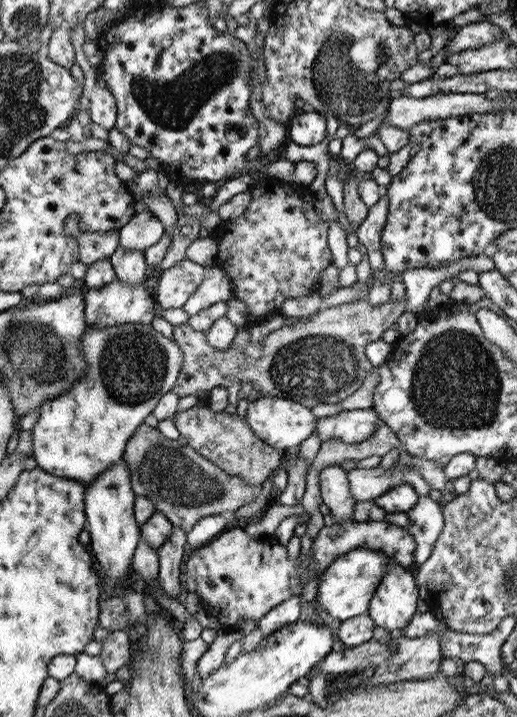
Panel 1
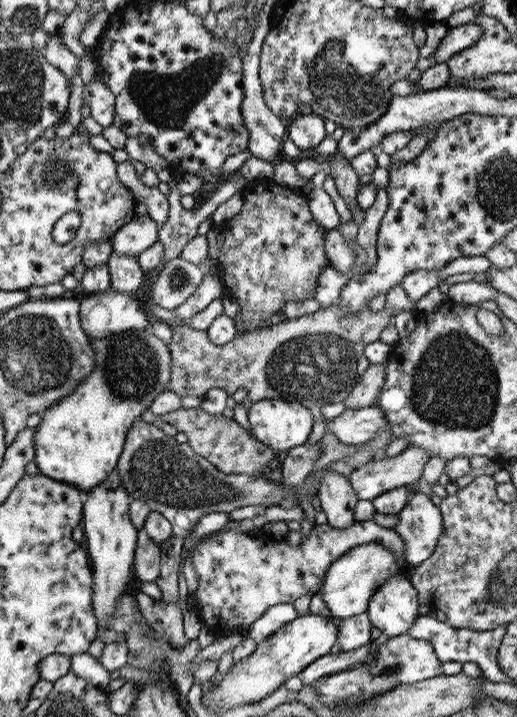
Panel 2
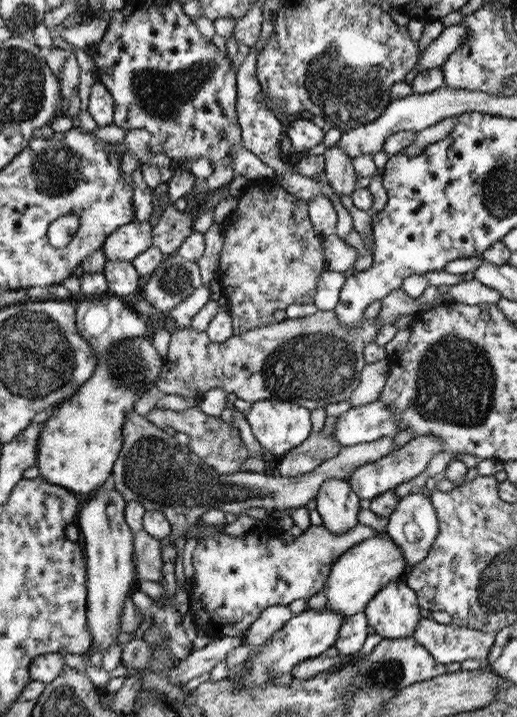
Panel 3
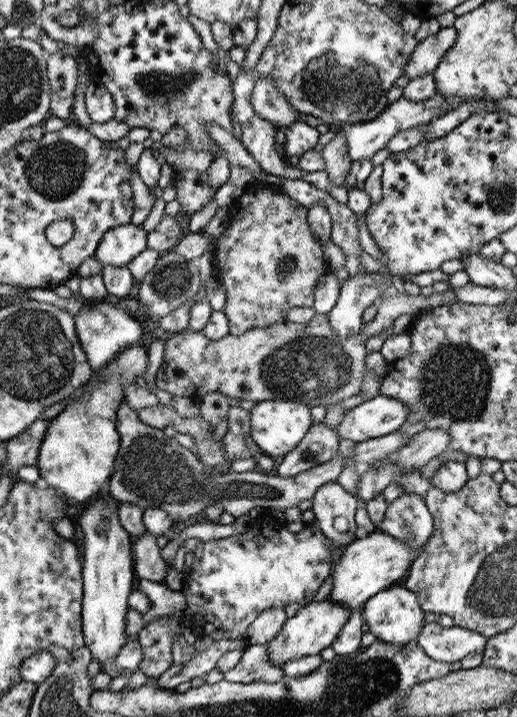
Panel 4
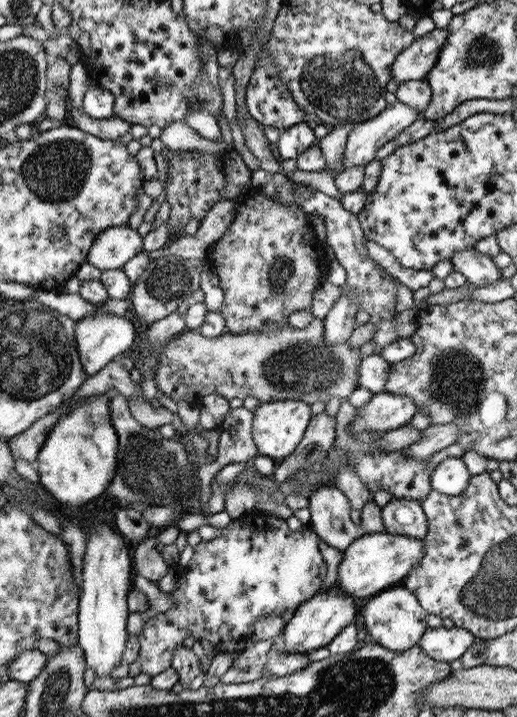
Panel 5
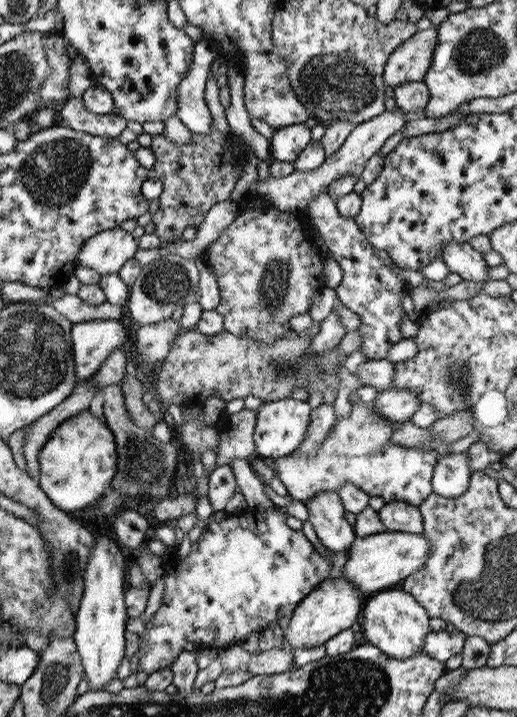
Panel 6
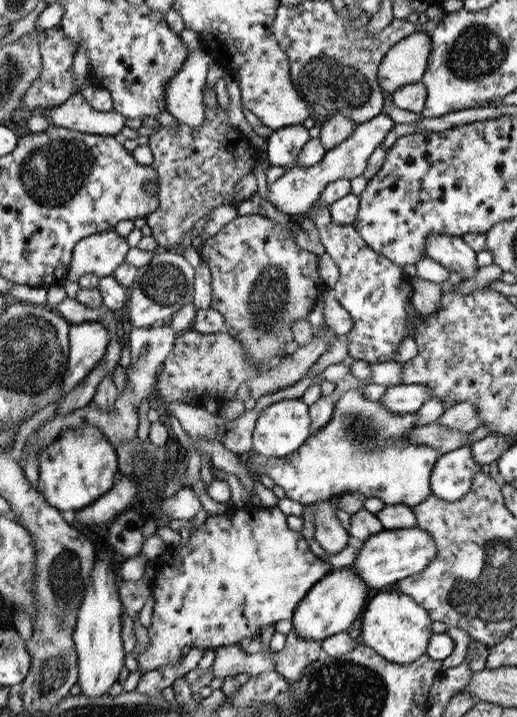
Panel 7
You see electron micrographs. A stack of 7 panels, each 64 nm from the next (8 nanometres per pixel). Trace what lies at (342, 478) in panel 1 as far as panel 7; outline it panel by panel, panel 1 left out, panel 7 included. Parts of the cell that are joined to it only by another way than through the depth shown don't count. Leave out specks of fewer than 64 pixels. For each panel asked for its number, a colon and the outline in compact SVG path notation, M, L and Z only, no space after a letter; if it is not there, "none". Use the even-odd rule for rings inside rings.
2: M329 470L321 478L321 484L315 490L315 496L319 498L321 512L325 514L329 526L347 528L355 524L355 506L359 498L345 476Z
3: M329 478L321 484L315 496L315 510L321 516L321 526L333 534L345 534L359 524L359 496L341 478Z
4: M327 482L317 488L311 502L315 526L321 530L321 534L331 542L345 546L351 544L357 528L353 522L353 514L359 508L355 498L337 482Z
5: M333 484L315 488L307 508L311 514L309 526L327 546L345 552L347 546L359 538L359 530L349 520L349 502Z
6: M323 492L311 500L305 502L305 508L309 512L309 522L313 524L313 530L319 538L319 542L335 552L349 550L355 540L355 530L345 522L345 510L339 502L337 492Z
7: M333 498L311 504L315 510L315 540L327 554L337 554L351 544L351 536L341 528L341 522L335 516L335 504Z

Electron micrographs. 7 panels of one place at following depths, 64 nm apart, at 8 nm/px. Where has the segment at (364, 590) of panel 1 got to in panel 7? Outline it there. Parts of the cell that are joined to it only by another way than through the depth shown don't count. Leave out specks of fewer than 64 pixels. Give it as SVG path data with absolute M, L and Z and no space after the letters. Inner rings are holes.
M403 528L403 530L383 530L375 536L369 536L365 542L357 544L359 554L355 562L349 566L353 572L365 580L373 594L381 590L391 590L397 580L419 574L429 566L429 562L437 556L437 544L429 536L429 532L421 528Z

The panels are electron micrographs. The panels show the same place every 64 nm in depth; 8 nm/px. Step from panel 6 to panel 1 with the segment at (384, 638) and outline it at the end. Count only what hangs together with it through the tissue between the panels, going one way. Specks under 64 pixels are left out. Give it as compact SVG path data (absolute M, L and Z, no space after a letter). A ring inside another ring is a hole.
M391 558L383 580L371 596L367 614L375 626L381 626L397 636L397 632L403 630L415 616L417 598L419 590L415 586L415 576Z

